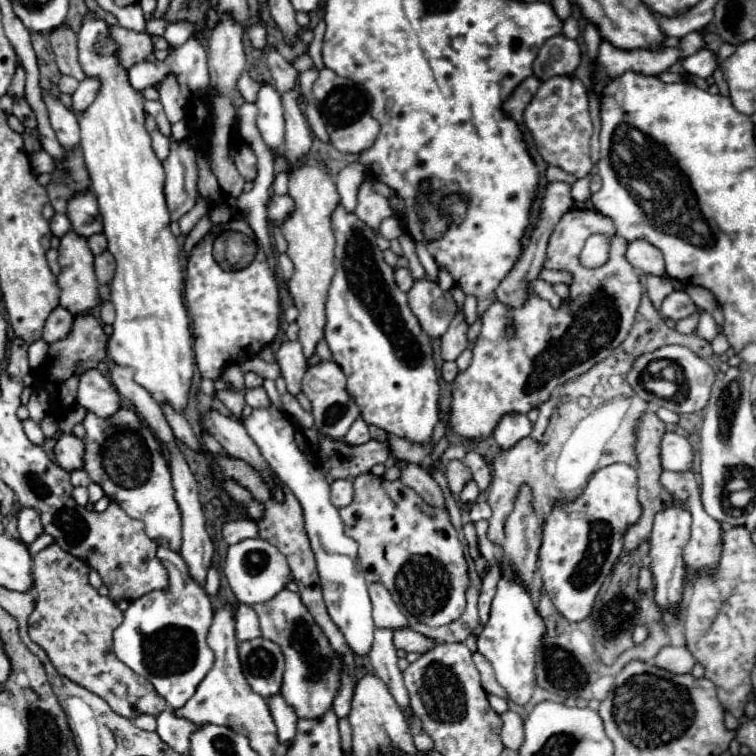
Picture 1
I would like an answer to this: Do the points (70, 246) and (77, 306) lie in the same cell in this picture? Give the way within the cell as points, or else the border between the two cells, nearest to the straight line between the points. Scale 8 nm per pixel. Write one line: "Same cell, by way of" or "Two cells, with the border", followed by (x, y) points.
Same cell, by way of (84, 287)

